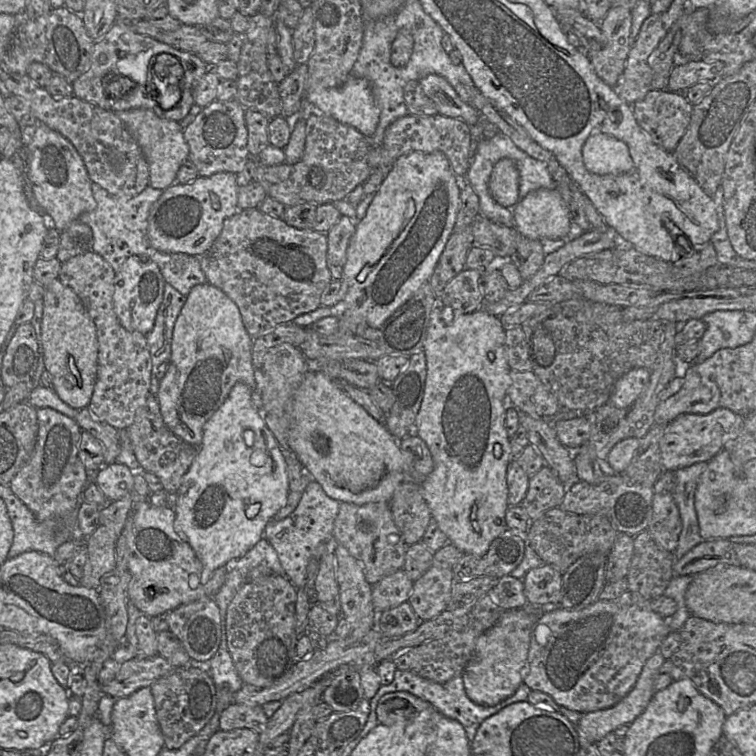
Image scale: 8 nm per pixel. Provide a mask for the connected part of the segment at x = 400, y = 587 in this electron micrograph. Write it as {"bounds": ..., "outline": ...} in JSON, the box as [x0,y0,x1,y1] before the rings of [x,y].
{"bounds":[372,569,413,613],"outline":[[[403,569],[383,577],[372,585],[373,606],[380,613],[407,602],[413,581]]]}

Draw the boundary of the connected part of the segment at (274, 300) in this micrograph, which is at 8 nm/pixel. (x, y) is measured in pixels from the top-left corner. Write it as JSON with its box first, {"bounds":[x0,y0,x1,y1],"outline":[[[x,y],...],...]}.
{"bounds":[200,207,332,338],"outline":[[[256,207],[238,210],[224,220],[218,238],[200,256],[200,266],[207,282],[222,290],[238,306],[245,329],[255,338],[321,306],[321,295],[332,281],[326,255],[326,233],[295,228]]]}

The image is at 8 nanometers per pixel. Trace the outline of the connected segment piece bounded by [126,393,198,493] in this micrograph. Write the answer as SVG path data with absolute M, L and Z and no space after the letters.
M149 394L144 405L135 415L134 422L126 428L134 455L138 460L141 471L156 475L167 493L177 492L181 487L183 477L192 465L198 453L198 447L193 446L169 430L166 426L157 397Z

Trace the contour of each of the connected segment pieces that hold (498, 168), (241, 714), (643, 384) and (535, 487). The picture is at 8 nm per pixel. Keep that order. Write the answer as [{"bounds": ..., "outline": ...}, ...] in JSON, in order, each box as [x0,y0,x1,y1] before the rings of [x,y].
[{"bounds":[489,158,519,208],"outline":[[[503,158],[493,167],[489,179],[492,198],[505,208],[513,208],[519,198],[519,171],[513,160]]]},{"bounds":[219,703,269,734],"outline":[[[233,703],[221,712],[219,730],[231,731],[237,728],[248,728],[260,734],[266,728],[269,718],[262,706],[249,706]]]},{"bounds":[609,368,650,408],"outline":[[[633,368],[615,383],[609,403],[617,408],[627,408],[633,404],[646,389],[650,371],[646,368]]]},{"bounds":[519,465,567,521],"outline":[[[544,465],[529,477],[527,493],[519,504],[533,521],[545,511],[559,507],[567,490],[551,468]]]}]

